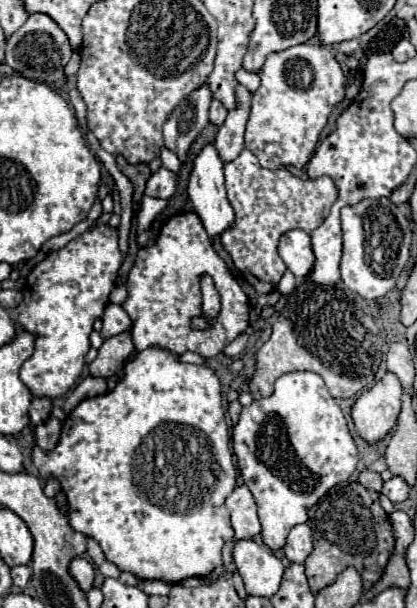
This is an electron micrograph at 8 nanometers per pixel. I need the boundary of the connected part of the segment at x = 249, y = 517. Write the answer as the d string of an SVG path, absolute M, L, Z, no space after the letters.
M245 485L235 487L225 503L231 513L235 539L253 539L255 535L261 533L261 523L257 517L257 501Z

